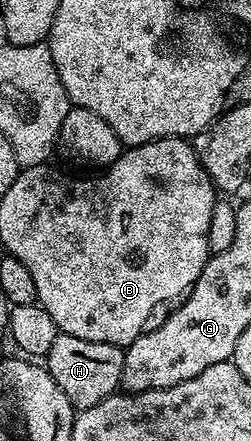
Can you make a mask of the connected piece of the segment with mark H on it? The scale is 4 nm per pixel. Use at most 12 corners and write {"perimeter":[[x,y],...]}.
{"perimeter":[[58,333],[43,363],[77,411],[121,387],[124,350]]}

